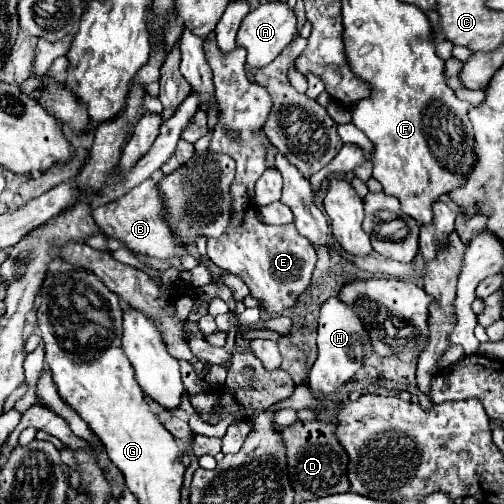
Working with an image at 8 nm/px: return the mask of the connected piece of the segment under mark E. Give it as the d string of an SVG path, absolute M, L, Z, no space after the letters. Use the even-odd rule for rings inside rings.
M211 36L205 38L203 50L213 70L213 82L221 110L209 150L225 152L237 162L237 178L231 186L235 216L221 238L211 238L207 242L207 252L213 264L239 276L249 286L251 296L259 302L259 308L269 314L281 314L287 308L293 308L299 296L307 290L317 254L311 240L301 236L295 224L267 226L255 216L257 206L253 200L253 186L257 178L265 172L265 150L269 146L269 140L263 134L263 120L267 120L271 112L271 96L261 86L247 80L245 48L237 46L235 52L227 52L227 56L223 56L223 52L219 52L219 46L215 44L215 38ZM229 130L237 132L239 138L229 138Z

